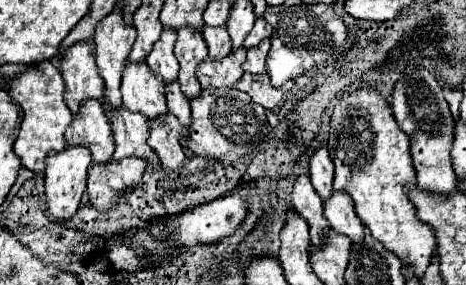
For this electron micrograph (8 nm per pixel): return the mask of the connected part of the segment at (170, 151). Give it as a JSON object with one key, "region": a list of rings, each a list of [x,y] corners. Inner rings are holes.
{"region":[[[166,113],[160,119],[150,119],[148,129],[148,145],[156,151],[164,167],[178,169],[184,161],[188,161],[182,149],[182,141],[188,129],[172,113]]]}

